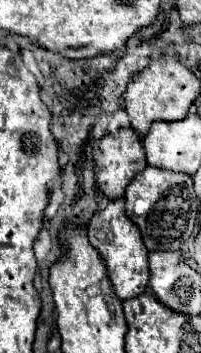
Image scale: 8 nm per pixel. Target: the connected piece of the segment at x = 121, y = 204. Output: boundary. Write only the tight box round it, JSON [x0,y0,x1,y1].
[87,200,149,300]

